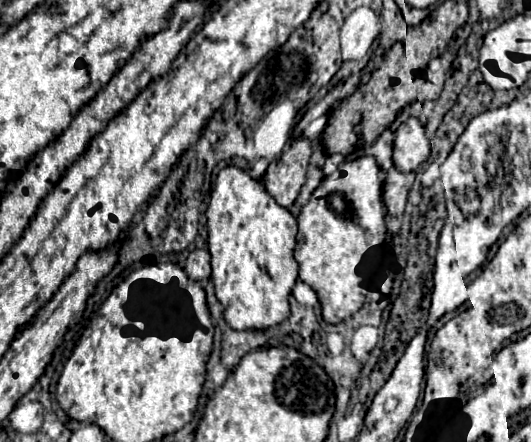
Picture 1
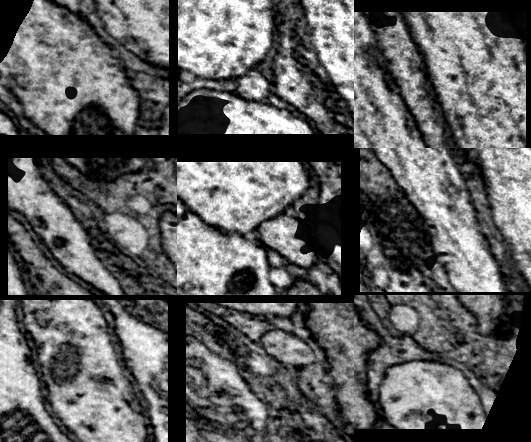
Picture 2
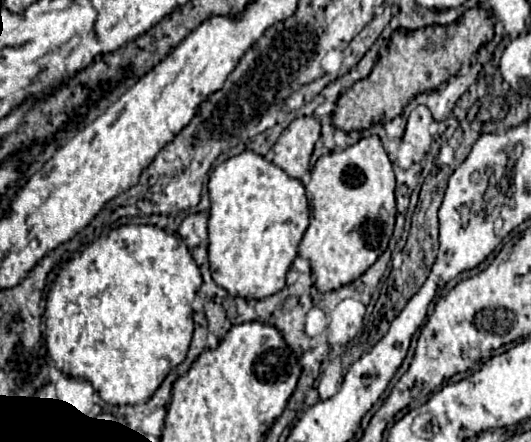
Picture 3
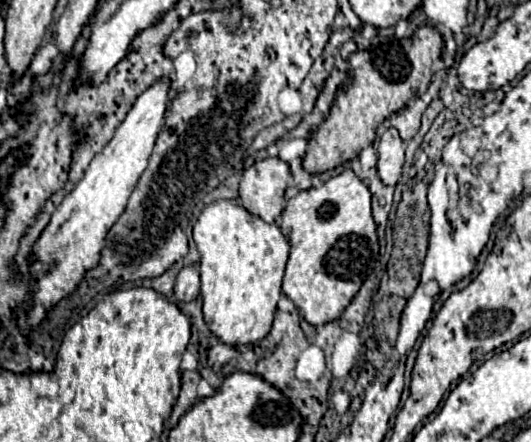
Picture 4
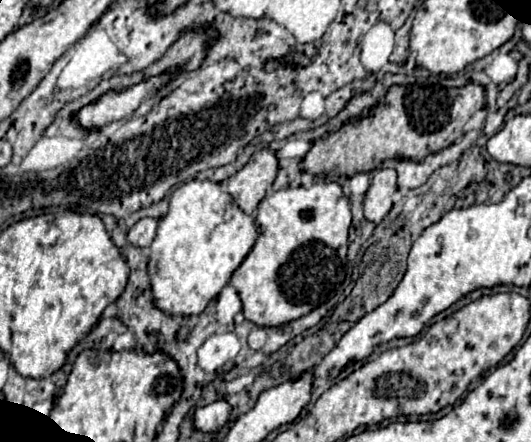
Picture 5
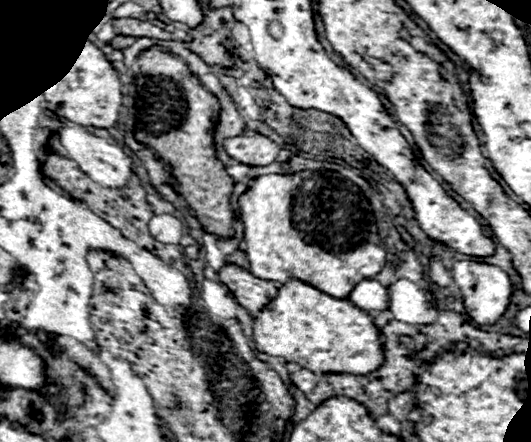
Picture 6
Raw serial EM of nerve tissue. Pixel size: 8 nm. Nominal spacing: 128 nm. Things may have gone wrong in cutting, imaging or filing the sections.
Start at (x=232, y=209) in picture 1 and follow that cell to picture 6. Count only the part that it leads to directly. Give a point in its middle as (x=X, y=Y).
(x=303, y=327)

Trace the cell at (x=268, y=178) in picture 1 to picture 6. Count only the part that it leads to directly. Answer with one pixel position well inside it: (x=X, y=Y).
(x=254, y=293)

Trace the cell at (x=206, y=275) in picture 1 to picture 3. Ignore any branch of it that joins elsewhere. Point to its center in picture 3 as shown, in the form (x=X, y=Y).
(x=193, y=231)

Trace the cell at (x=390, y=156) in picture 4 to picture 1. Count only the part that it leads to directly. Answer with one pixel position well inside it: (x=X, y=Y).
(x=411, y=151)

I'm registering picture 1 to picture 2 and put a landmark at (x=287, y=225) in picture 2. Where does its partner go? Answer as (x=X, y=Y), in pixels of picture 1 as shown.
(x=267, y=184)

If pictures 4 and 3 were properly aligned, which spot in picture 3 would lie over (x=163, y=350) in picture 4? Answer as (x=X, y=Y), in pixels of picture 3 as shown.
(x=161, y=296)

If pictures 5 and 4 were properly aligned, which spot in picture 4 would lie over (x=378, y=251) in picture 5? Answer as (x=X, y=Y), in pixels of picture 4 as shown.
(x=400, y=211)

